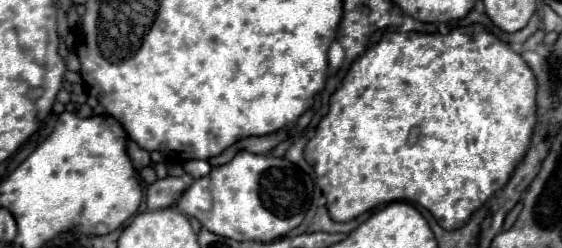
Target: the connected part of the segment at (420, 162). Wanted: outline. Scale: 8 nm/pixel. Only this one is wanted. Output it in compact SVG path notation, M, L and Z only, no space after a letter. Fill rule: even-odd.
M482 26L454 28L446 36L388 30L388 32L384 32L384 36L378 44L370 46L364 54L360 54L352 62L350 70L346 72L346 76L342 80L340 92L336 90L330 98L330 110L320 120L316 136L306 144L304 158L314 168L318 186L326 196L326 206L328 206L330 218L336 222L354 220L356 216L360 216L376 206L382 206L382 204L390 204L396 200L410 200L410 202L426 208L440 222L442 228L452 230L454 226L462 226L472 216L474 210L478 210L496 190L506 186L516 164L520 162L520 158L524 156L524 152L530 144L530 136L532 136L532 128L534 128L534 120L536 120L534 114L536 114L536 78L534 78L532 70L526 66L526 62L522 60L520 54L512 52L508 48L508 44L500 42L490 32L484 32Z

